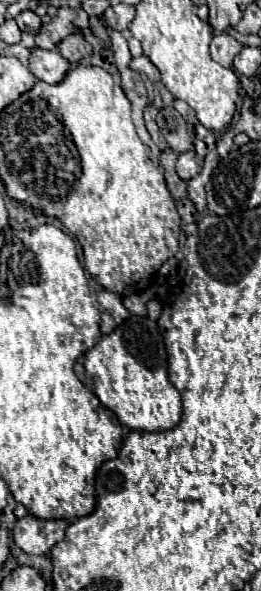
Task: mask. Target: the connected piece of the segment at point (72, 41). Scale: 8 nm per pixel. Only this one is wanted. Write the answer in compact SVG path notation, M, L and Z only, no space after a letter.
M70 34L70 36L66 36L66 38L58 44L58 52L60 52L68 62L76 64L76 62L84 60L86 56L90 58L92 46L84 40L84 36L80 36L80 34Z

